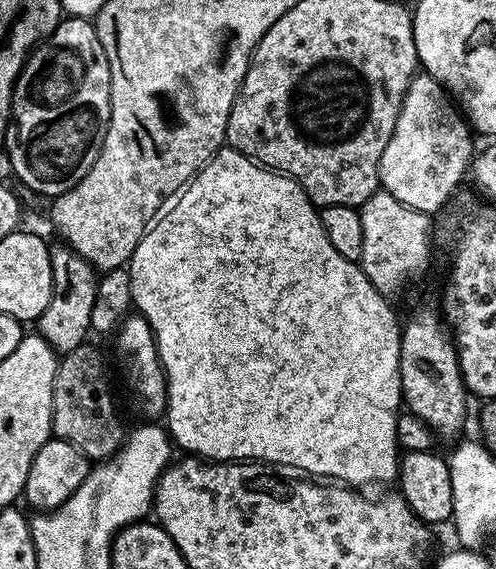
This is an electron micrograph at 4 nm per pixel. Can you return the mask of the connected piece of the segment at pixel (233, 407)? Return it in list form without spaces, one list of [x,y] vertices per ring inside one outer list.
[[[223,146],[209,162],[194,175],[194,179],[183,187],[180,195],[165,209],[147,229],[136,250],[133,251],[127,268],[129,270],[129,286],[132,289],[133,305],[139,315],[145,317],[153,330],[154,340],[157,342],[158,358],[162,364],[166,378],[166,410],[164,420],[167,431],[170,433],[171,441],[183,448],[183,453],[194,458],[201,458],[211,462],[261,462],[267,466],[278,466],[283,464],[286,468],[299,468],[299,473],[310,478],[321,478],[326,482],[341,482],[346,486],[362,486],[358,484],[391,484],[398,479],[400,467],[400,449],[398,447],[398,435],[396,434],[396,422],[403,407],[402,383],[398,367],[400,366],[400,338],[402,337],[402,324],[396,313],[390,309],[391,302],[385,295],[378,292],[376,286],[369,281],[361,267],[355,261],[344,258],[339,254],[336,246],[328,242],[328,234],[322,225],[321,211],[310,201],[308,194],[290,176],[283,176],[280,172],[272,172],[260,164],[255,164],[249,156],[240,154],[235,148]]]

